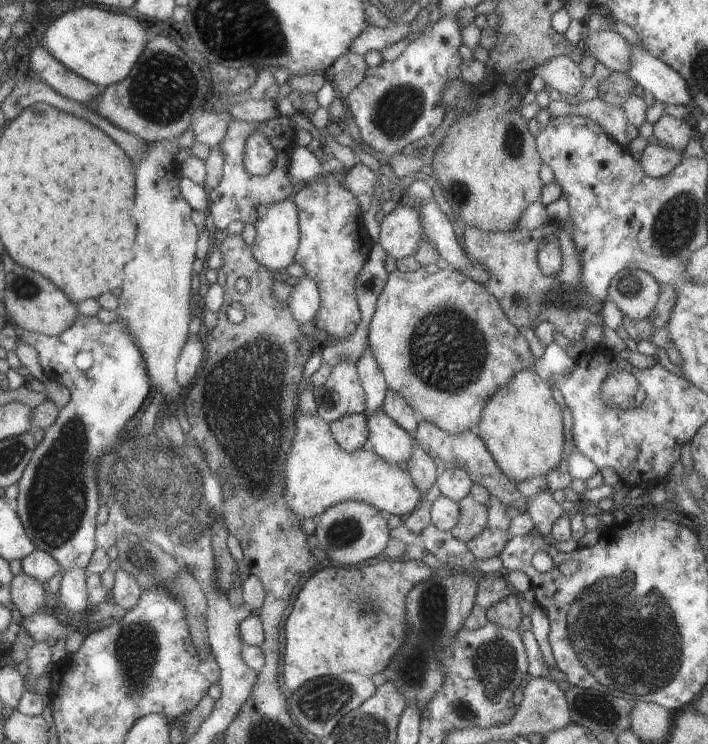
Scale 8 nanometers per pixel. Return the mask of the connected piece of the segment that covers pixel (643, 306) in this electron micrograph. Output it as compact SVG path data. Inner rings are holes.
M623 269L611 281L609 298L631 320L645 320L657 308L661 286L648 272Z

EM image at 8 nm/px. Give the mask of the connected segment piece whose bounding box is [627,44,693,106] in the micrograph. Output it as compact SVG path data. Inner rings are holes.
M631 44L628 75L657 102L666 105L687 105L692 102L687 83L677 71L653 56L640 45Z

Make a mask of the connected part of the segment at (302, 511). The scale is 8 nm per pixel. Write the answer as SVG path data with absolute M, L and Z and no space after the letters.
M298 413L296 435L287 453L285 463L286 507L298 518L314 519L330 506L345 501L361 501L387 516L400 518L415 511L421 502L421 493L404 466L394 467L380 459L371 448L346 453L333 438L329 423L318 414Z

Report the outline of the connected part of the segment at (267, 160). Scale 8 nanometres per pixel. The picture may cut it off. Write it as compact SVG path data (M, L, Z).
M256 132L247 137L245 147L245 168L252 175L268 175L274 165L275 153L263 133Z

